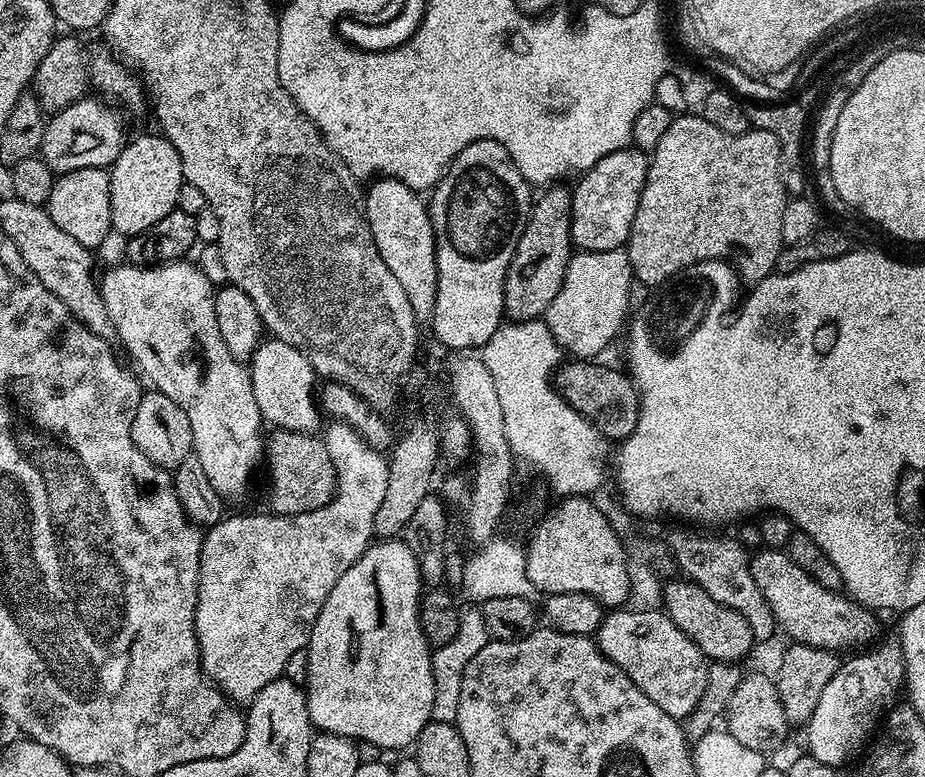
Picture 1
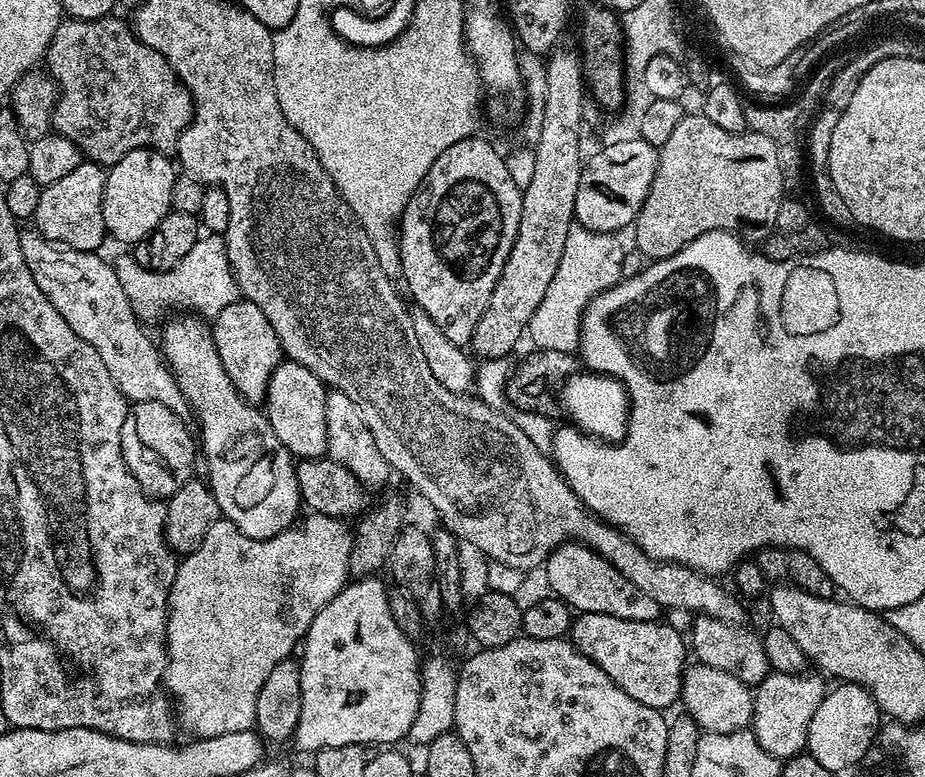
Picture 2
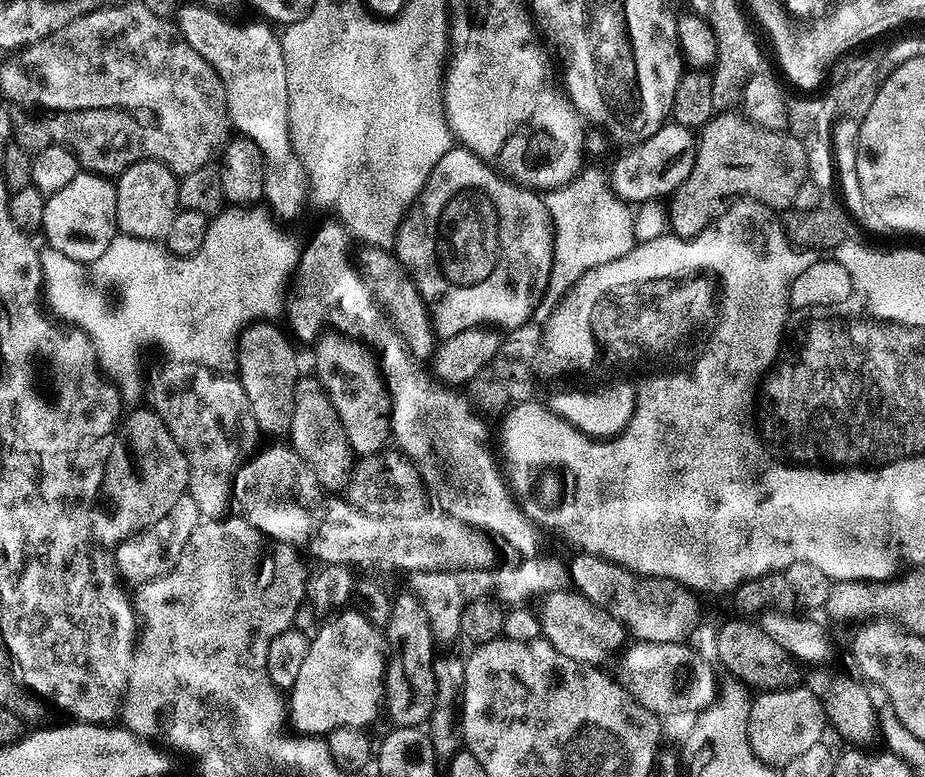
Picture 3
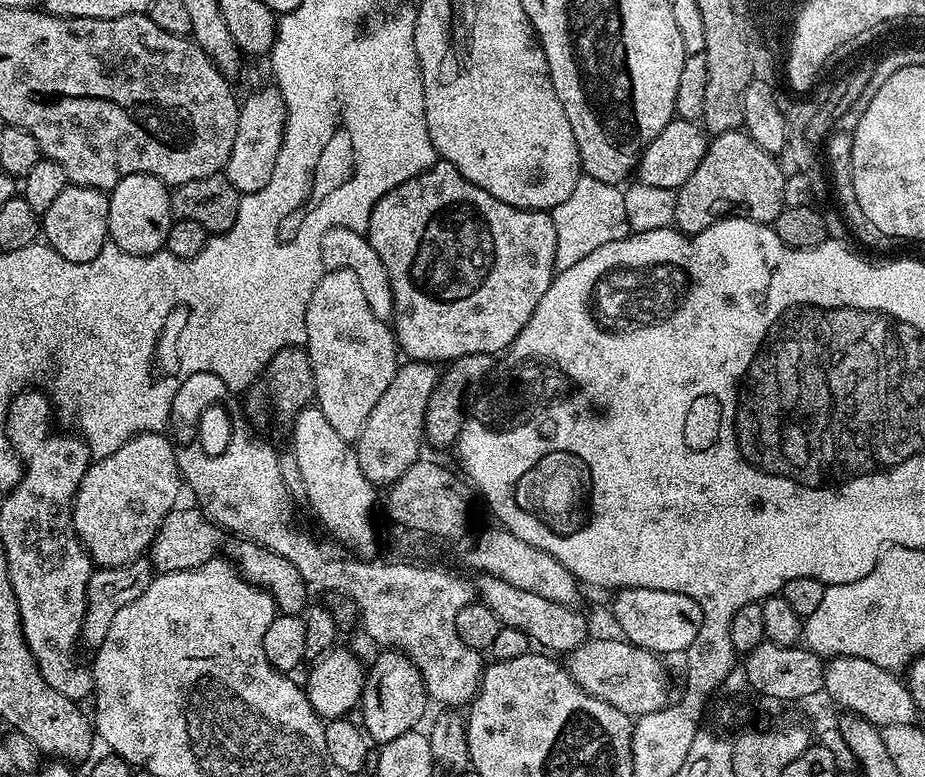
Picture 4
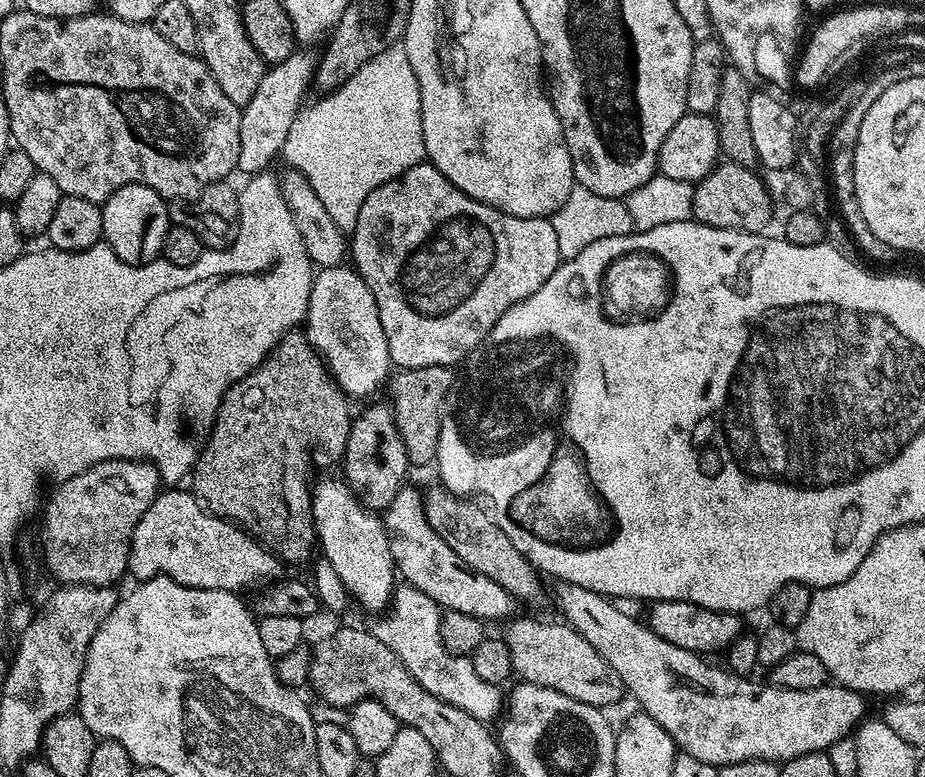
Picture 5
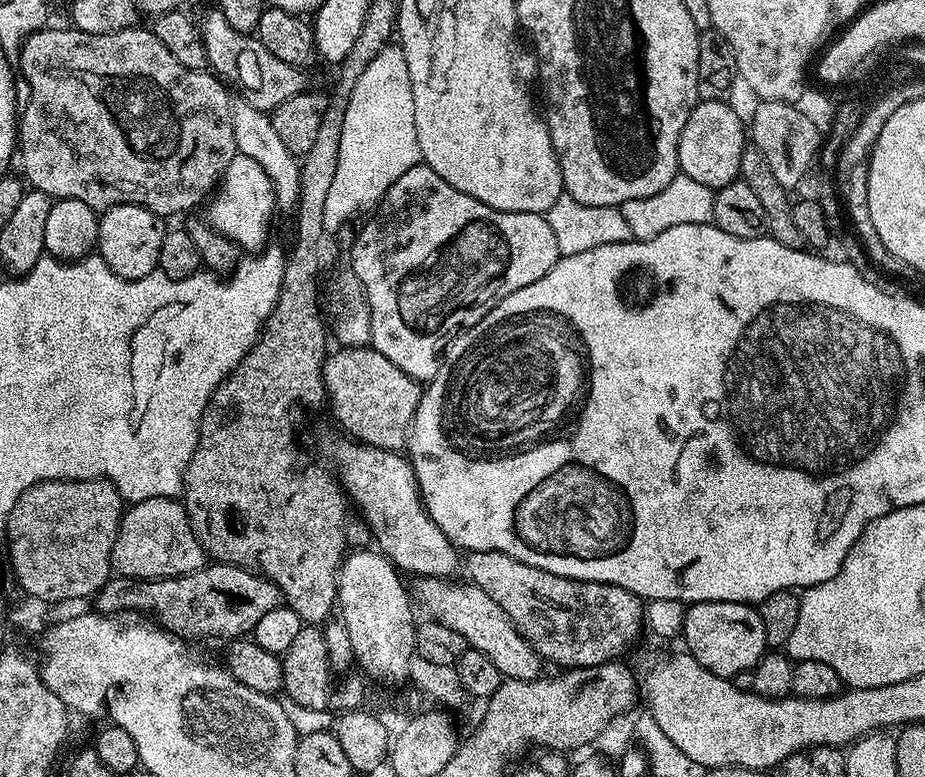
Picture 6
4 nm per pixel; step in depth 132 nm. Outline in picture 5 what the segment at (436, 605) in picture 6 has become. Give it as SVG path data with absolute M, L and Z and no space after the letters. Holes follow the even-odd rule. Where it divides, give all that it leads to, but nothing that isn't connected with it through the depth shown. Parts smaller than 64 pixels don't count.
M509 619L503 625L502 639L510 652L512 671L523 683L558 690L558 694L566 694L566 698L586 702L601 710L607 709L607 704L614 703L620 695L625 695L625 686L610 662L606 662L606 658L602 658L602 654L598 654L598 650L594 650L594 646L590 646L590 642L586 642L586 638L569 624L516 619Z

